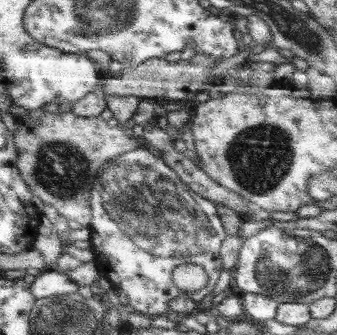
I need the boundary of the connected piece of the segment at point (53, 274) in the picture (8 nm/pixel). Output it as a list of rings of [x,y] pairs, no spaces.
[[[46,269],[32,284],[32,292],[37,299],[45,299],[51,296],[78,293],[79,287],[81,286],[74,282],[67,273],[56,269]]]

